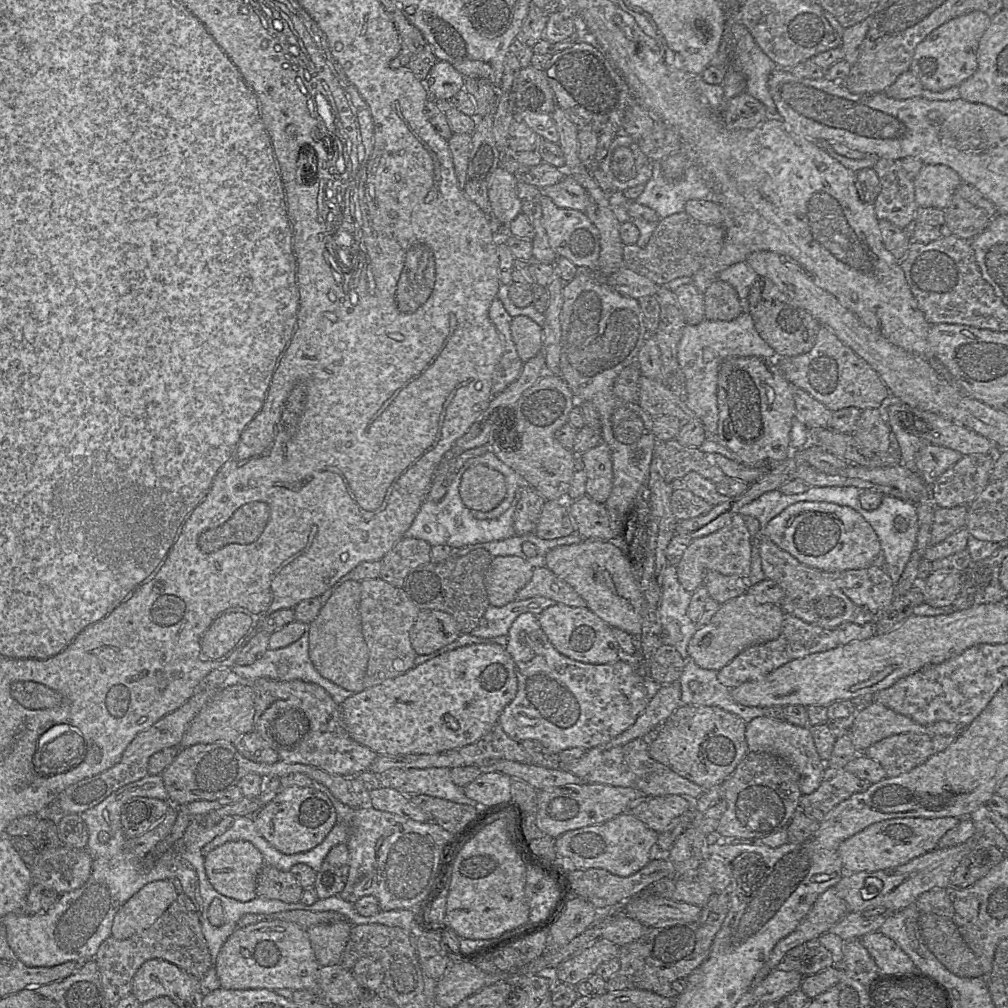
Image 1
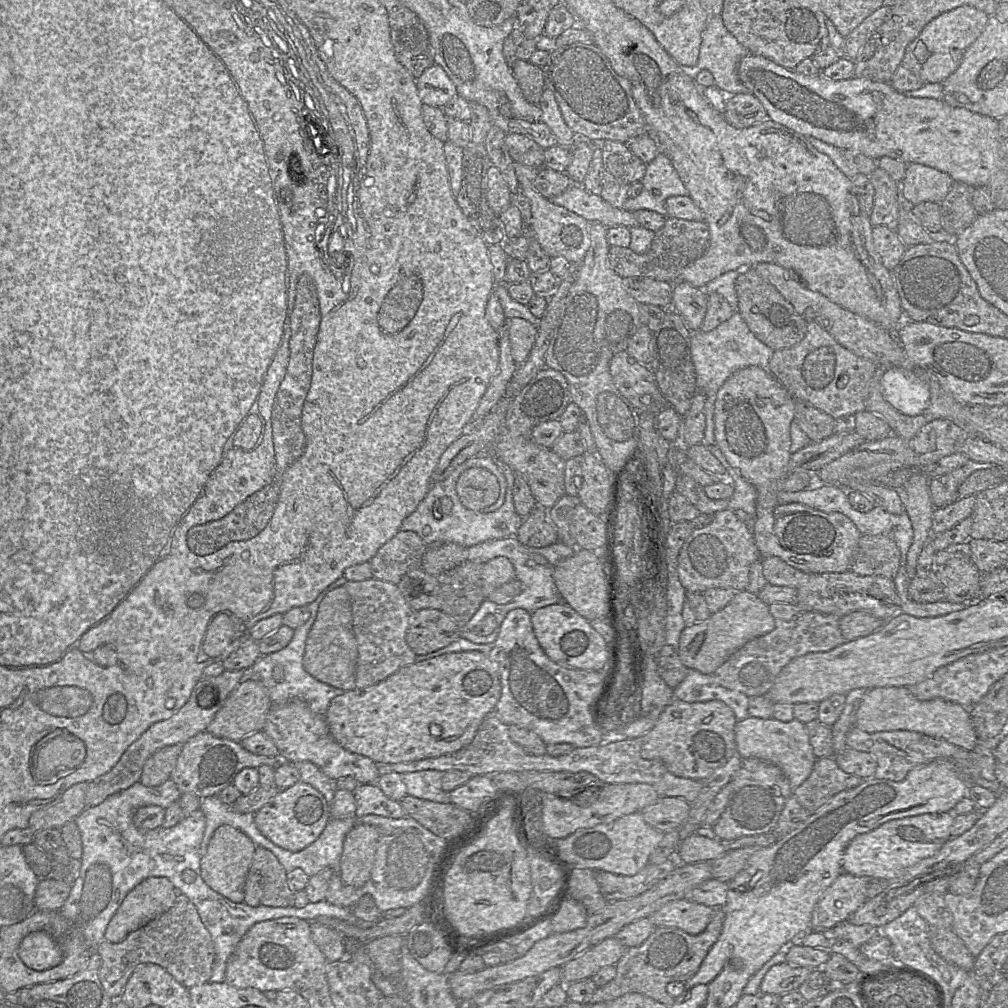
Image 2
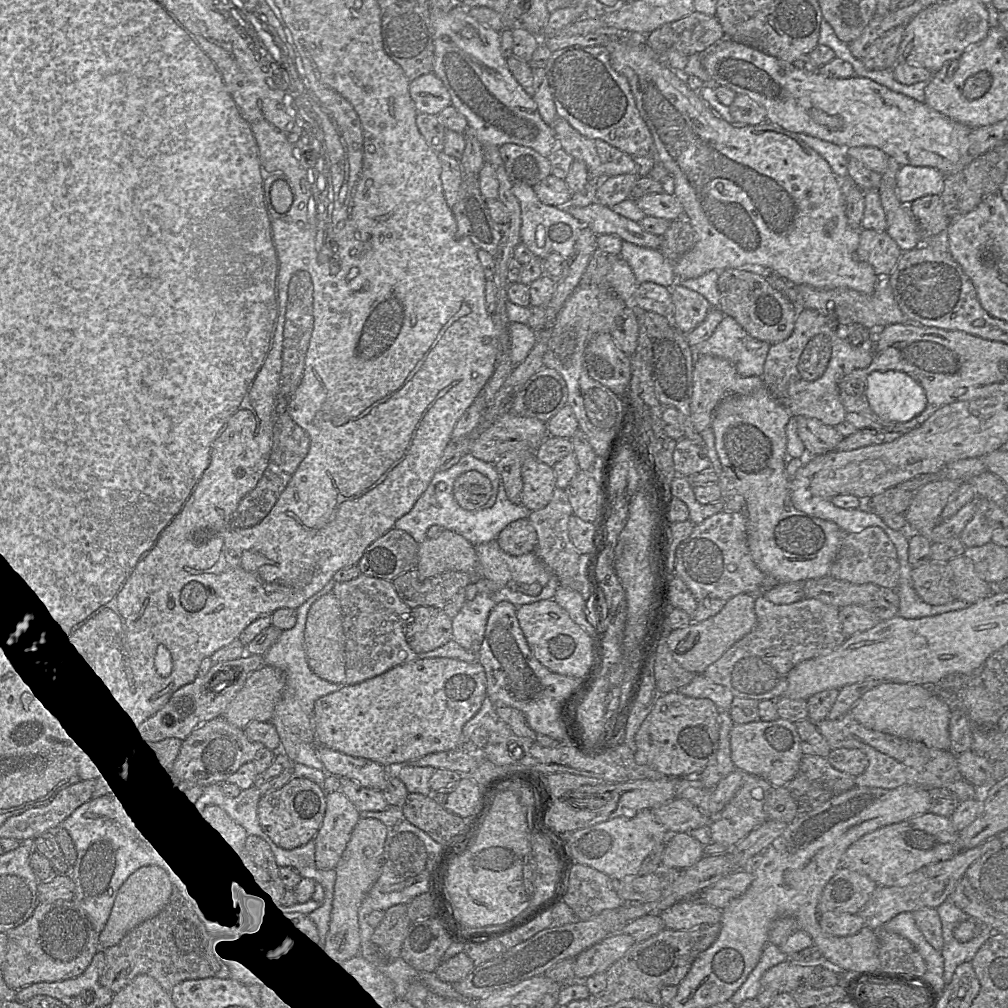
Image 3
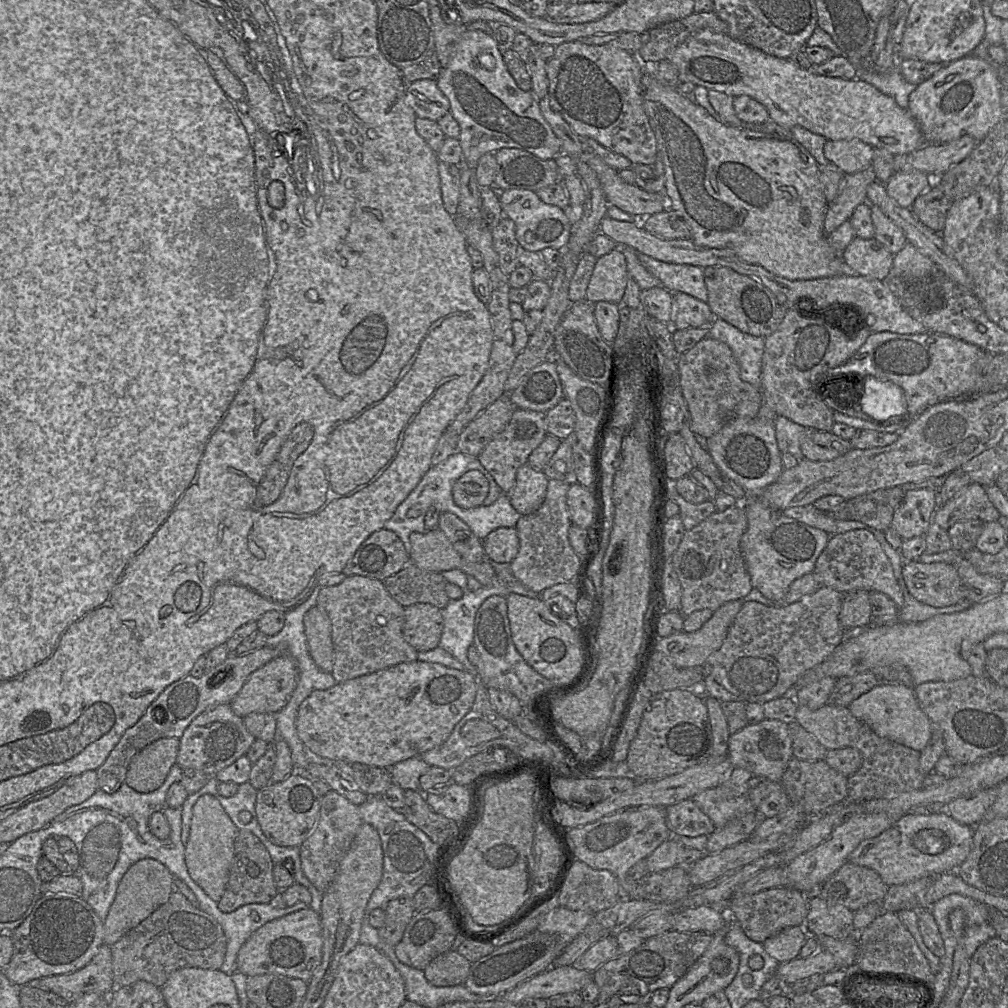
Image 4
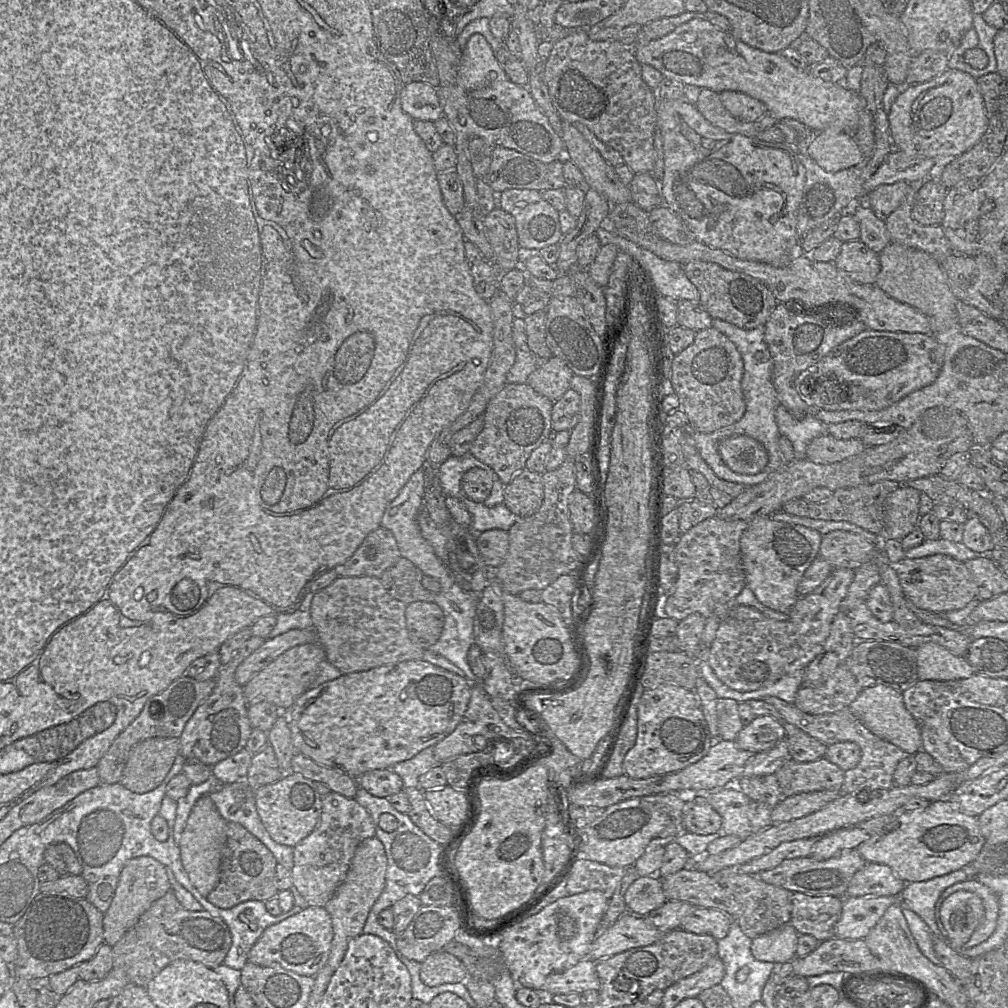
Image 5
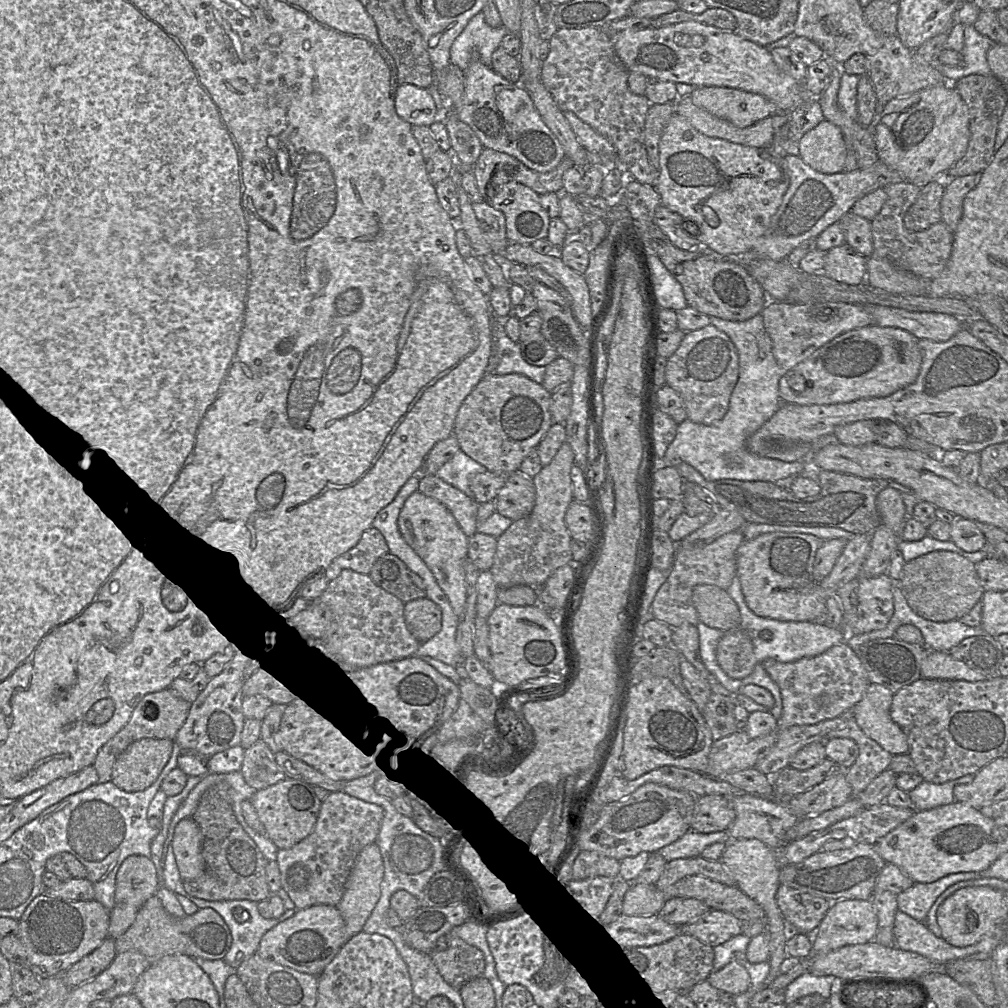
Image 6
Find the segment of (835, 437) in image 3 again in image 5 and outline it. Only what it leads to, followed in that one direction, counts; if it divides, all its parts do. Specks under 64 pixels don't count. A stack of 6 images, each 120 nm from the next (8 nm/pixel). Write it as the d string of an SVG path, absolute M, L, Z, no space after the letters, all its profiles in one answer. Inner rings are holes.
M827 433L809 442L805 458L816 464L831 464L858 455L865 448L859 439L836 439Z

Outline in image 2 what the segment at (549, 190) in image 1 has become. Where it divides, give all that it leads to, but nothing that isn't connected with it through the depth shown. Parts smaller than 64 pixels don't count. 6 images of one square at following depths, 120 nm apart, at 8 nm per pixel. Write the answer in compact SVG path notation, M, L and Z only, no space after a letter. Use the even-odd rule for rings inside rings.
M572 184L563 193L554 196L551 201L578 214L588 222L598 222L606 228L616 226L631 228L639 225L632 212L612 206L599 194L587 192L582 185Z

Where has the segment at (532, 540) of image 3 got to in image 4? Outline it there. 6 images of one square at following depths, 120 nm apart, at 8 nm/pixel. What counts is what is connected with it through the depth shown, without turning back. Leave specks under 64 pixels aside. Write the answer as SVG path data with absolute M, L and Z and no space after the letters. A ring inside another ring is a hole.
M500 527L490 532L483 540L486 557L496 563L511 563L519 549L515 527Z

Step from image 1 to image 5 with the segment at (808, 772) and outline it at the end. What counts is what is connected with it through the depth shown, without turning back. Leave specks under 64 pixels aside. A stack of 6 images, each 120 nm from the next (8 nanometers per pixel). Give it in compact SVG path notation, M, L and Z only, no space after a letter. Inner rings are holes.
M756 716L738 733L735 743L751 754L768 751L785 738L783 722L771 716Z

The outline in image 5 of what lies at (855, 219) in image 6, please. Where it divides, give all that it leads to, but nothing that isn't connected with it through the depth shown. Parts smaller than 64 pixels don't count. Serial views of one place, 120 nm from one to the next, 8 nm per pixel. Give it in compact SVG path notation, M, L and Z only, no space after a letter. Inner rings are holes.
M866 204L852 205L848 213L852 213L860 226L860 240L871 250L880 253L890 243L884 220L878 218Z

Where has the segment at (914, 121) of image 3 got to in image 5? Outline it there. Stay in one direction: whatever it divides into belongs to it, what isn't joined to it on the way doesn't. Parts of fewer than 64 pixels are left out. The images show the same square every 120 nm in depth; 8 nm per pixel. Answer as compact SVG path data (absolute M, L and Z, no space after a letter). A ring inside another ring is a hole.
M692 19L644 46L634 46L633 52L640 65L652 66L670 80L716 93L745 93L763 102L767 113L777 121L791 118L815 132L855 132L861 112L866 109L866 102L858 92L803 72L779 53L751 47L735 39L730 32L701 19Z

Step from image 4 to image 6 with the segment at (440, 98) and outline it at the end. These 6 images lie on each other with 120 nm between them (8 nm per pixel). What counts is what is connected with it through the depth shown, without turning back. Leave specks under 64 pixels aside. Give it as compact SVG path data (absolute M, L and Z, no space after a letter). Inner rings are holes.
M413 84L397 86L394 107L398 116L412 126L429 127L439 119L439 111L431 94Z

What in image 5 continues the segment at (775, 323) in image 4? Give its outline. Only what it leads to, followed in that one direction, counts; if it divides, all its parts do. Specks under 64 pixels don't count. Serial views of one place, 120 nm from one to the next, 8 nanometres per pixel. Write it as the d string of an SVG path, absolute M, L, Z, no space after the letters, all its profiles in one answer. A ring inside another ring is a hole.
M705 261L689 262L682 267L687 278L698 289L699 304L712 318L724 320L741 329L753 329L764 326L778 304L772 292L762 282L744 273Z

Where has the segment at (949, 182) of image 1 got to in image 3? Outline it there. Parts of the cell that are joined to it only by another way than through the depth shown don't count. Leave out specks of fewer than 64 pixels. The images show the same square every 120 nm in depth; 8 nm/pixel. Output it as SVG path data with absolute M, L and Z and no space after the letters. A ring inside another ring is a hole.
M901 166L897 174L897 195L901 203L911 204L927 195L941 195L945 175L932 167Z

